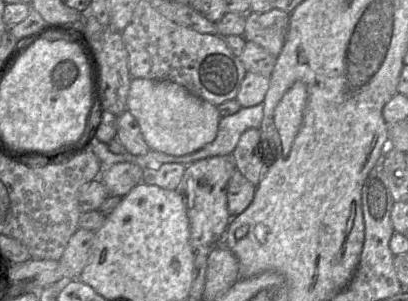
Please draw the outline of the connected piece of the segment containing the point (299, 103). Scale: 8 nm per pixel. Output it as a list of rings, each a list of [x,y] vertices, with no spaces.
[[[296,81],[275,107],[273,119],[281,140],[281,151],[278,152],[278,158],[289,153],[303,119],[306,102],[306,85],[301,81]]]

